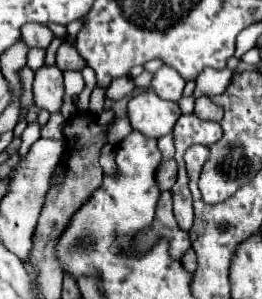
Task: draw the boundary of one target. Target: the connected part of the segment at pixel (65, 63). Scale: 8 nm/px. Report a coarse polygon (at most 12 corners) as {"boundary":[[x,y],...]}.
{"boundary":[[64,42],[56,52],[60,70],[82,70],[86,62],[72,44]]}

